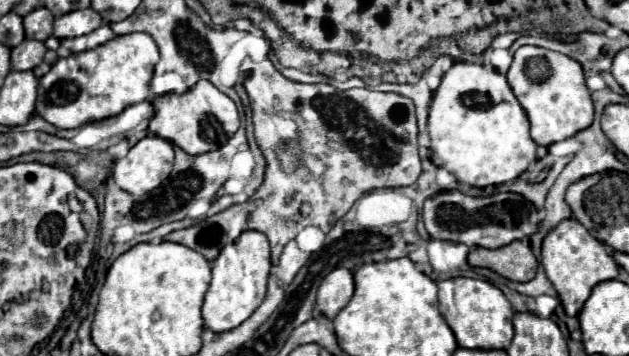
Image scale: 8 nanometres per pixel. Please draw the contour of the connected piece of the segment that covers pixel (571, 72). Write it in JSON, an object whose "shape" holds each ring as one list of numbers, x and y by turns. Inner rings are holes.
{"shape":[[524,45,514,53,514,61,508,71,508,85,512,87,516,99,520,101,528,121,530,121,530,135,538,145,552,145,556,141,564,141,578,131,586,129,592,125,594,119,594,105,590,99,590,91,584,83,584,73,578,61,574,61,568,55,534,47,534,45],[530,57,546,57,550,67,552,67,552,77,548,77,542,83,532,83,526,73,524,73,524,63]]}

